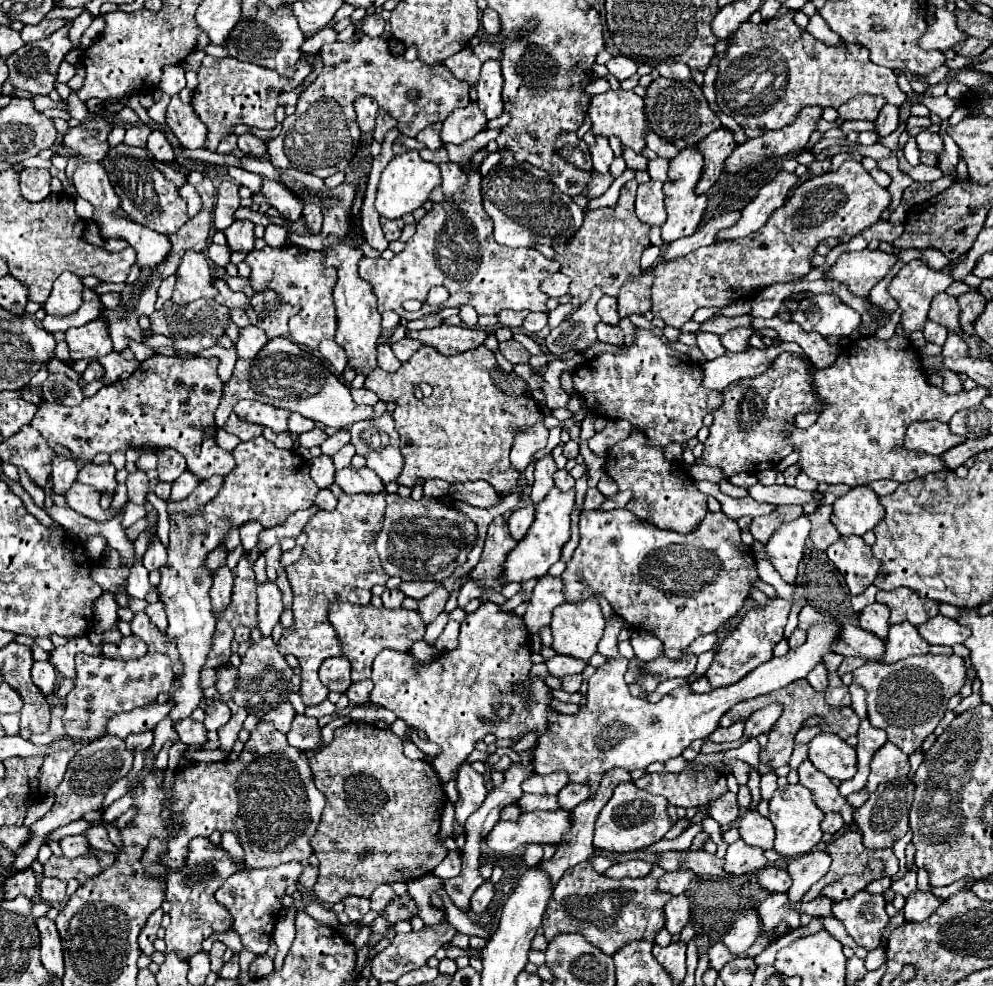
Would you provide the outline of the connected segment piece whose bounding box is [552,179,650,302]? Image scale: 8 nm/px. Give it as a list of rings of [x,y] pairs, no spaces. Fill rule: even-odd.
[[[635,179],[626,182],[620,190],[616,208],[600,208],[594,212],[586,212],[584,224],[576,232],[576,238],[572,236],[570,240],[566,240],[566,244],[552,246],[556,252],[554,260],[560,264],[560,272],[572,278],[569,293],[580,298],[580,302],[588,300],[594,286],[602,288],[608,296],[618,296],[618,290],[626,280],[634,280],[642,274],[642,268],[638,270],[638,258],[642,256],[644,248],[650,246],[650,226],[642,224],[636,218],[634,204],[637,187]]]

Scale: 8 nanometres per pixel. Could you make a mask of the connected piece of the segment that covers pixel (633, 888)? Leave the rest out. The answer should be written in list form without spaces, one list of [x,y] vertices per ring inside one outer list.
[[[590,862],[568,868],[554,886],[554,896],[550,898],[546,916],[542,916],[546,940],[562,932],[578,932],[604,954],[614,954],[632,940],[654,942],[656,932],[664,926],[664,904],[672,898],[670,894],[656,892],[656,882],[662,874],[664,870],[656,864],[648,876],[636,880],[608,878],[598,874]]]

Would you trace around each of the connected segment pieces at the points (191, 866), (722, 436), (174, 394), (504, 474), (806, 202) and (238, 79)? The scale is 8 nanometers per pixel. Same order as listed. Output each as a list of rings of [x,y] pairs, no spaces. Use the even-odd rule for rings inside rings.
[[[194,838],[190,842],[190,854],[186,866],[180,872],[166,874],[166,900],[170,902],[170,926],[166,928],[166,952],[176,952],[178,958],[188,960],[202,948],[202,938],[208,938],[214,932],[226,932],[232,928],[230,912],[216,902],[214,892],[224,884],[228,876],[238,872],[236,864],[226,856],[226,852],[214,846],[208,838]]]
[[[782,352],[764,374],[728,384],[724,390],[724,404],[714,412],[714,424],[710,426],[704,452],[696,464],[720,468],[724,478],[736,472],[758,474],[766,468],[776,468],[776,464],[792,452],[782,436],[782,432],[786,432],[784,424],[794,424],[794,416],[800,412],[824,410],[824,404],[816,402],[812,394],[810,380],[812,374],[808,374],[806,362],[798,354]]]
[[[152,356],[144,360],[128,380],[118,380],[104,386],[92,398],[84,398],[80,406],[64,406],[42,402],[32,420],[46,440],[60,442],[74,458],[90,462],[94,454],[128,448],[174,448],[186,462],[188,470],[198,478],[226,476],[236,462],[232,452],[218,448],[214,412],[222,398],[222,382],[218,378],[218,358],[190,358]]]
[[[422,346],[412,358],[410,362],[404,362],[396,372],[384,372],[380,368],[374,368],[374,372],[370,372],[364,380],[364,388],[376,392],[376,396],[380,396],[380,400],[388,402],[392,400],[396,404],[396,410],[392,414],[394,422],[396,422],[396,430],[400,434],[400,448],[402,448],[402,456],[404,456],[404,470],[398,476],[398,484],[400,486],[408,486],[414,488],[414,484],[418,480],[430,480],[430,478],[440,478],[446,480],[448,484],[454,482],[474,482],[474,480],[484,480],[488,484],[492,484],[492,488],[500,494],[506,496],[510,494],[518,482],[520,482],[520,472],[516,468],[512,468],[510,464],[510,448],[512,448],[512,440],[514,440],[514,428],[526,428],[532,426],[536,422],[540,422],[542,410],[540,406],[528,398],[528,396],[520,396],[520,398],[512,398],[504,392],[500,392],[498,388],[494,388],[494,382],[490,380],[490,370],[496,366],[496,358],[494,354],[482,346],[482,348],[474,348],[474,352],[462,352],[458,356],[442,356],[438,354],[434,348],[430,346]],[[422,386],[430,386],[430,394],[422,400],[418,400],[414,396],[416,388]]]
[[[846,160],[838,170],[798,186],[788,204],[778,208],[758,232],[752,232],[742,240],[714,242],[670,264],[658,262],[654,266],[656,278],[650,294],[650,312],[662,318],[668,326],[682,328],[684,322],[692,320],[692,314],[698,308],[722,308],[750,296],[762,286],[800,280],[810,272],[810,258],[820,240],[828,236],[862,234],[880,220],[890,202],[890,192],[878,186],[860,162]]]
[[[204,56],[202,66],[198,70],[198,88],[192,94],[192,108],[198,114],[198,118],[208,126],[208,138],[206,138],[206,148],[216,150],[218,142],[232,132],[234,124],[246,124],[252,128],[262,128],[262,130],[272,130],[276,126],[274,110],[278,108],[278,96],[280,92],[290,92],[300,86],[300,82],[312,72],[310,64],[306,60],[298,60],[294,76],[286,78],[280,76],[274,70],[248,64],[248,62],[238,62],[234,58],[214,58],[214,56]]]

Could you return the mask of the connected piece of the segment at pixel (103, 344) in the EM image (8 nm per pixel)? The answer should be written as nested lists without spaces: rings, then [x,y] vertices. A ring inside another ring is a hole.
[[[100,318],[80,328],[70,328],[64,332],[64,336],[72,360],[92,360],[112,352],[112,340],[106,330],[106,322]]]

